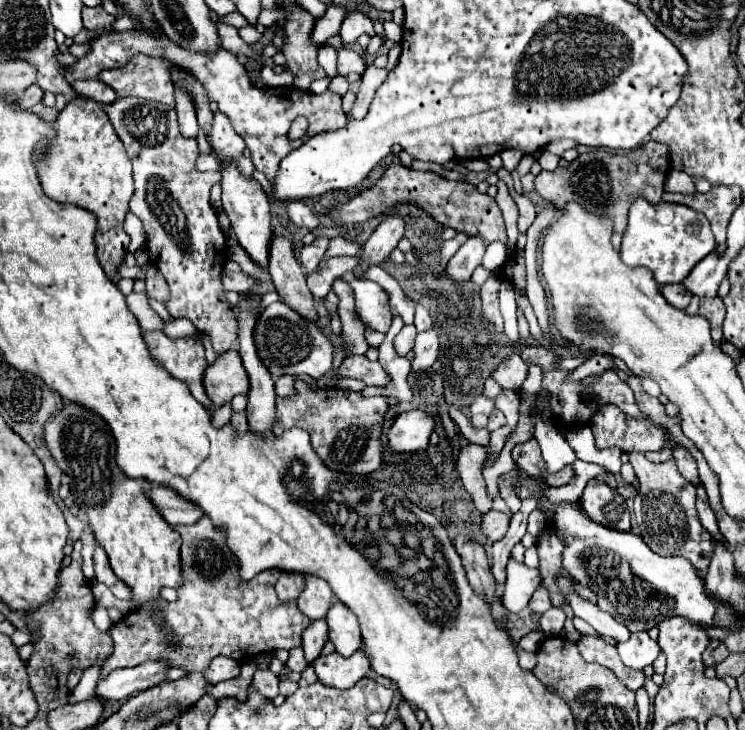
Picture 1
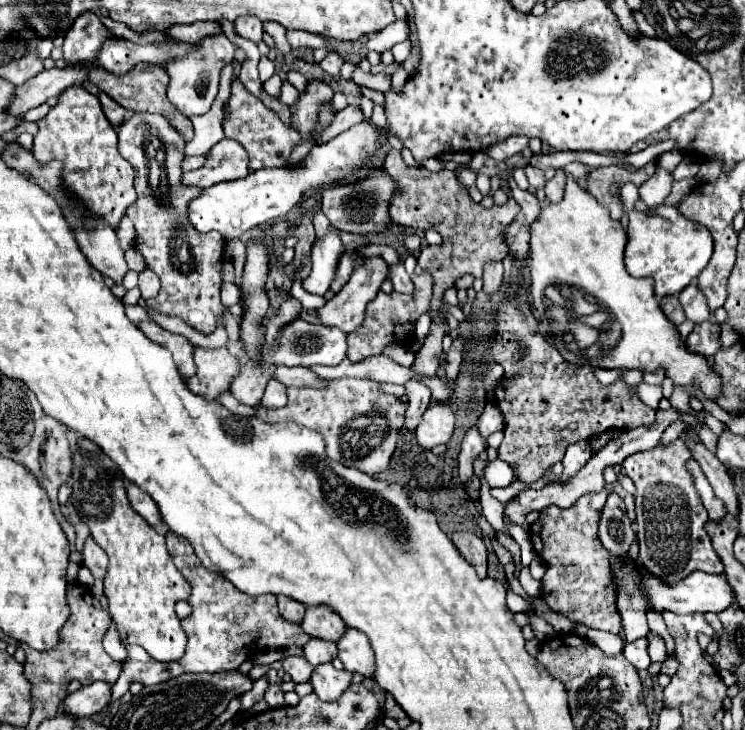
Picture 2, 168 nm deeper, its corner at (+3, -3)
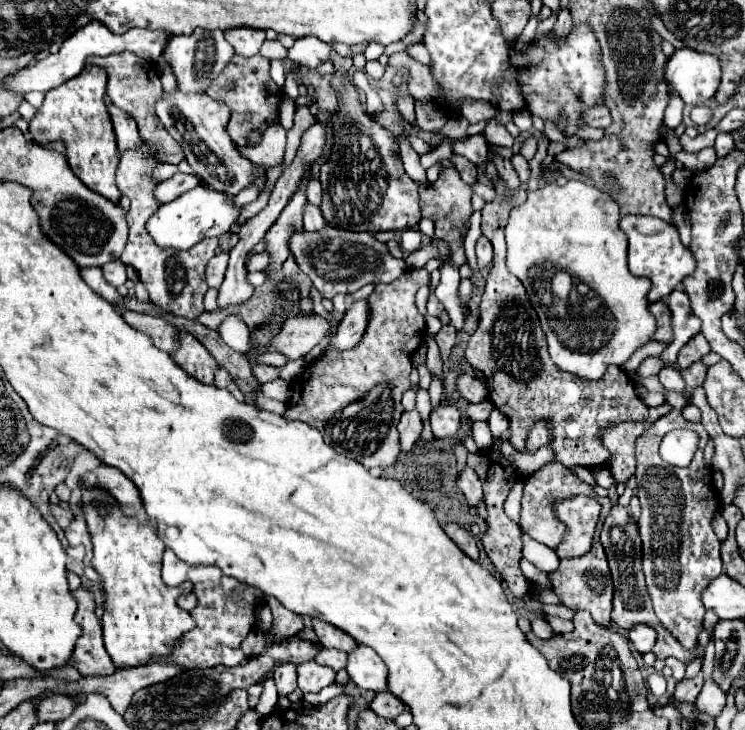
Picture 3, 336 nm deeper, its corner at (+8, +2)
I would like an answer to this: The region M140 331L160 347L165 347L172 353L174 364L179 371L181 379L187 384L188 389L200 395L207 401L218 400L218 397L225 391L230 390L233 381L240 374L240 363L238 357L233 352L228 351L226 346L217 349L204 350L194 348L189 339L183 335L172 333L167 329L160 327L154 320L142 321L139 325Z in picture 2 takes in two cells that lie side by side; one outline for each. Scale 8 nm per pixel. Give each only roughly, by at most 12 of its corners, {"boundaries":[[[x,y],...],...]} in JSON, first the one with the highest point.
{"boundaries":[[[142,321],[140,331],[172,353],[183,382],[197,370],[195,348],[183,335]],[[195,348],[197,370],[186,383],[207,401],[218,400],[240,374],[226,348]]]}

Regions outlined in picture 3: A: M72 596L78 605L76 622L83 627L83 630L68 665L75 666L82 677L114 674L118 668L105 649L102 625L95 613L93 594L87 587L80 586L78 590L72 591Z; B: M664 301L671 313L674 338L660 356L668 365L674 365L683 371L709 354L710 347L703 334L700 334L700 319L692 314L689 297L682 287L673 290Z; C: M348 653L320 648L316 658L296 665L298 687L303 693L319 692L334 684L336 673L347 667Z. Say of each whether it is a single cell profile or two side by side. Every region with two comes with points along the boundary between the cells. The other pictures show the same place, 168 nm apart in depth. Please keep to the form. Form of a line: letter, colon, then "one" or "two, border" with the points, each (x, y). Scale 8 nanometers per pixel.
A: one
B: two, border (699, 333), (678, 352), (675, 365)
C: two, border (314, 658), (318, 663), (328, 665), (336, 672)

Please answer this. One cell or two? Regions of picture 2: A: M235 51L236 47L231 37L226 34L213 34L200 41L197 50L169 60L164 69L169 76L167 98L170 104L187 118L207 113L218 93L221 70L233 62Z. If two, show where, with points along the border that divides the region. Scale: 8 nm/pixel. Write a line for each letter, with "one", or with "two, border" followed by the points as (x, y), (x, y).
A: one

